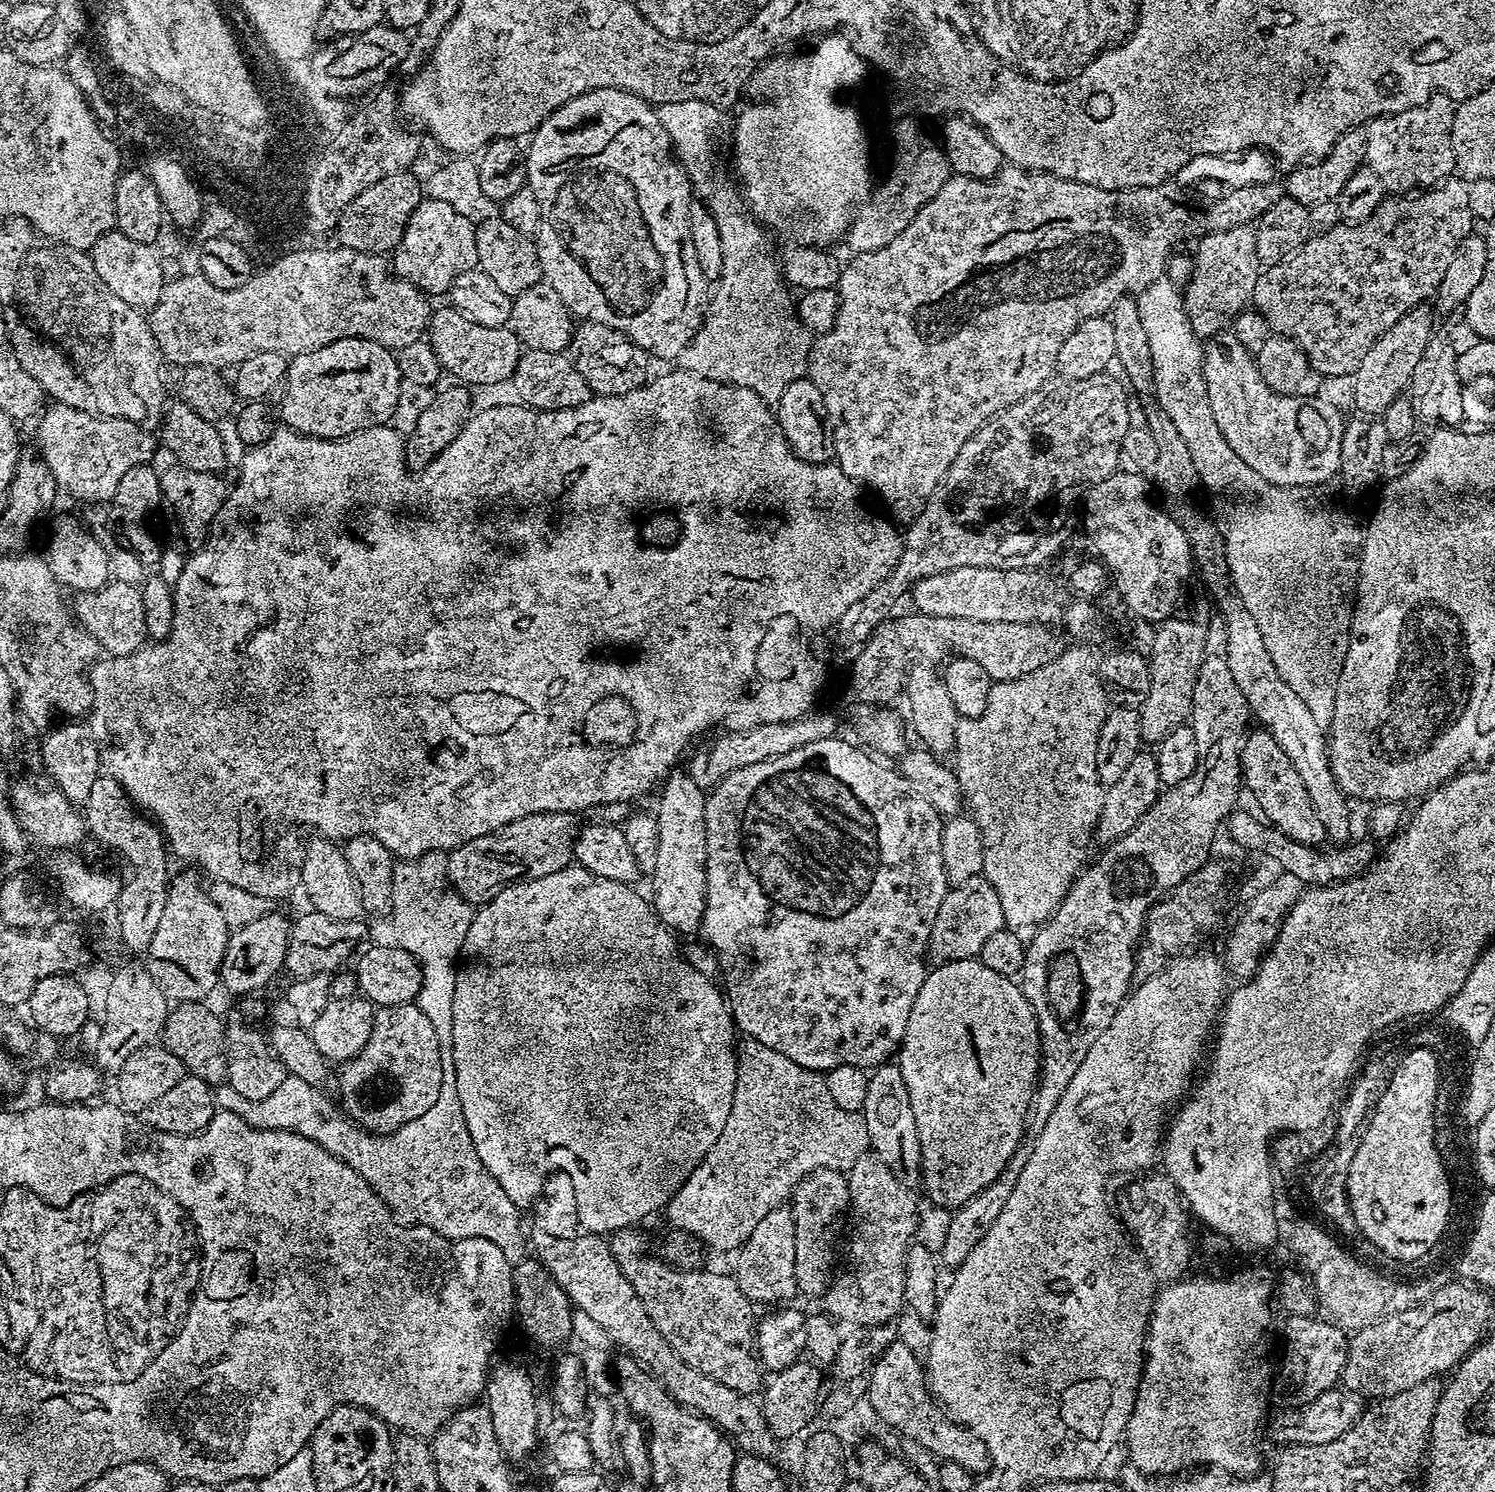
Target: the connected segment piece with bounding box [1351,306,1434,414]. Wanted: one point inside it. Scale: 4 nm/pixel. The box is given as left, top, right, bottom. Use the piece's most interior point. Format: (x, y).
(1387, 369)

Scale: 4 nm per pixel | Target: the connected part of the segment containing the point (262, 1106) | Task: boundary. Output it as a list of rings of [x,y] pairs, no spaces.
[[[288,1074],[285,1075],[282,1086],[274,1090],[274,1094],[261,1100],[247,1100],[242,1094],[238,1094],[238,1090],[227,1086],[217,1087],[215,1094],[217,1105],[223,1111],[238,1114],[248,1124],[253,1124],[255,1128],[274,1128],[282,1132],[296,1132],[308,1140],[313,1140],[316,1144],[321,1144],[328,1138],[330,1126],[338,1122],[342,1112],[333,1101],[332,1105],[320,1091],[317,1085],[302,1082],[302,1078]]]

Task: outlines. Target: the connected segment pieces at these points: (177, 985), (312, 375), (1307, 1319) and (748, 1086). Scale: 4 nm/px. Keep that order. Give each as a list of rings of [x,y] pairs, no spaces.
[[[180,872],[171,877],[167,889],[167,900],[162,918],[159,919],[158,930],[150,939],[150,946],[146,953],[146,967],[159,990],[172,1002],[204,1002],[220,984],[220,967],[222,958],[226,954],[226,946],[230,935],[230,927],[222,910],[211,900],[205,885],[200,885],[197,873]]]
[[[342,338],[289,359],[278,416],[304,436],[346,438],[379,424],[387,425],[393,419],[401,379],[393,349],[366,338]]]
[[[1292,1314],[1284,1324],[1284,1361],[1280,1364],[1280,1392],[1292,1404],[1308,1405],[1324,1391],[1341,1383],[1340,1375],[1348,1368],[1349,1337],[1333,1324],[1324,1328],[1327,1319],[1312,1314]]]
[[[741,1039],[736,1046],[736,1089],[730,1118],[726,1118],[726,1126],[722,1126],[718,1142],[710,1146],[706,1158],[702,1158],[690,1178],[686,1178],[683,1186],[668,1201],[669,1225],[696,1236],[711,1251],[713,1248],[716,1252],[735,1253],[744,1245],[746,1238],[754,1234],[754,1226],[758,1226],[770,1210],[781,1207],[804,1177],[820,1168],[844,1172],[854,1166],[854,1161],[869,1148],[863,1115],[842,1110],[842,1106],[830,1098],[830,1090],[826,1090],[821,1073],[798,1066],[794,1058],[786,1058],[786,1054],[778,1054],[778,1050],[762,1046],[762,1042]]]

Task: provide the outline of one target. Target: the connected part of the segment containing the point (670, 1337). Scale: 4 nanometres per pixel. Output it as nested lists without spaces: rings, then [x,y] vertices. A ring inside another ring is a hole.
[[[639,1227],[619,1228],[611,1233],[610,1243],[614,1262],[626,1274],[630,1286],[646,1306],[650,1322],[658,1326],[662,1338],[694,1370],[714,1378],[730,1390],[745,1394],[761,1391],[762,1365],[754,1347],[753,1301],[736,1281],[735,1275],[707,1270],[684,1272],[667,1264],[659,1255],[648,1253],[648,1244]]]

